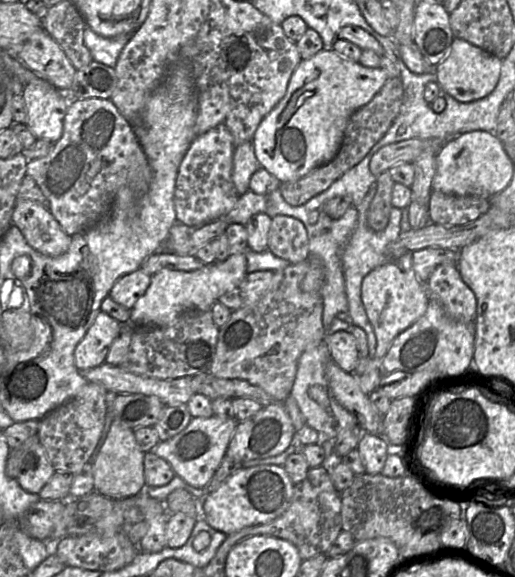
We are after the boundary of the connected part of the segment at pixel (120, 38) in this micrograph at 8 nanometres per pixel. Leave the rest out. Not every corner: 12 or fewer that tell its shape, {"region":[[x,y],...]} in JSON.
{"region":[[87,27],[84,43],[94,61],[114,68],[132,34],[105,38]]}

